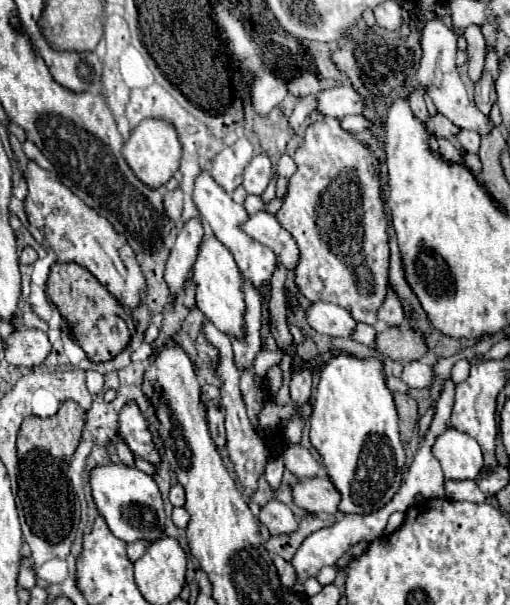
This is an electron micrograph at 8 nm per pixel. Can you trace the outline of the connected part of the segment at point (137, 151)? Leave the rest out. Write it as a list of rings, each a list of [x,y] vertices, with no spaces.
[[[144,120],[130,134],[128,142],[122,148],[122,156],[128,162],[128,166],[132,168],[132,172],[136,174],[136,178],[152,190],[162,188],[172,178],[172,174],[178,170],[180,152],[182,152],[182,146],[178,142],[176,130],[164,120]]]

